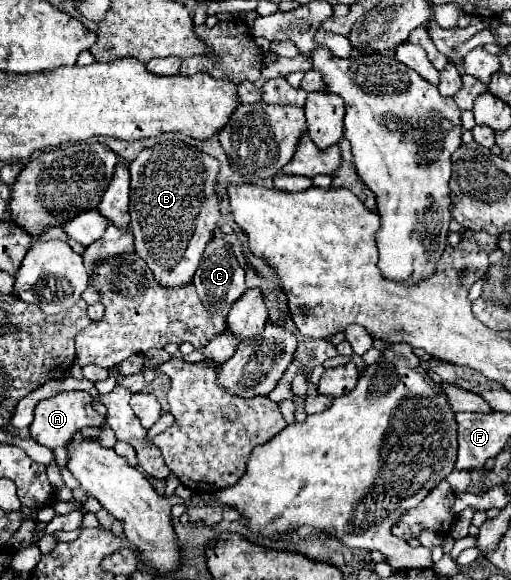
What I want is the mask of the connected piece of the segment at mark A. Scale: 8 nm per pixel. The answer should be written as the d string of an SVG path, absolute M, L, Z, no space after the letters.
M71 390L71 392L59 392L47 400L41 400L35 406L35 420L29 426L31 430L31 438L47 448L57 448L57 446L65 446L77 430L85 428L85 426L103 426L105 418L99 416L93 408L93 398L89 396L89 392L83 390Z

